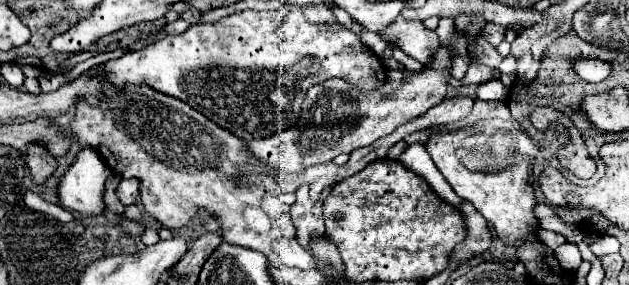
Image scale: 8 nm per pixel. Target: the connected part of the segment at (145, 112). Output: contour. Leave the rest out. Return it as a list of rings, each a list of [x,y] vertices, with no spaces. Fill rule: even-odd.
[[[105,83],[99,101],[99,105],[91,105],[87,99],[81,99],[75,105],[69,131],[81,147],[99,151],[113,173],[121,177],[137,177],[141,181],[141,203],[149,217],[153,217],[163,227],[183,229],[195,217],[197,207],[203,207],[205,211],[217,215],[219,223],[223,225],[225,241],[261,251],[273,265],[299,269],[313,269],[313,257],[303,251],[295,239],[289,207],[281,201],[283,193],[308,184],[315,192],[315,199],[319,200],[322,190],[329,183],[359,173],[375,159],[385,159],[387,151],[409,133],[437,125],[449,125],[449,129],[463,127],[465,117],[471,113],[475,103],[471,97],[445,99],[435,109],[429,109],[425,115],[405,123],[403,129],[397,129],[395,133],[377,139],[369,147],[355,151],[351,161],[343,167],[325,163],[309,167],[299,175],[239,177],[237,165],[249,161],[245,143],[233,137],[229,131],[217,127],[213,121],[205,119],[205,115],[199,111],[193,111],[193,107],[187,103],[153,91],[149,85],[125,85],[119,89],[111,83]]]

